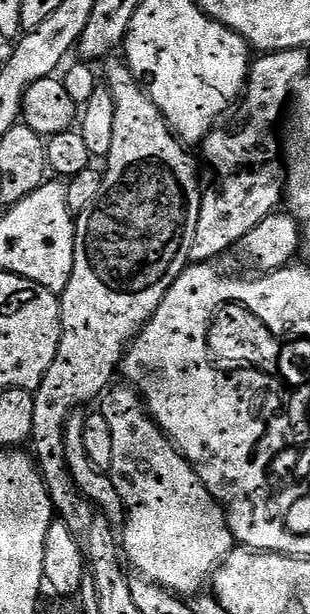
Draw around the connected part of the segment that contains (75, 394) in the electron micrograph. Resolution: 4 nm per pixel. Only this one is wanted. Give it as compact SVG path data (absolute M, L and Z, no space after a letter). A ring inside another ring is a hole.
M111 60L110 66L106 69L106 78L104 84L110 90L112 95L112 103L116 103L116 123L112 123L112 147L108 151L108 155L104 159L104 172L102 173L102 186L100 187L100 195L96 199L96 203L92 203L92 207L88 207L88 211L77 214L76 224L74 227L74 266L72 267L72 275L68 279L68 287L60 294L62 303L62 334L60 335L60 347L56 347L56 359L52 359L52 367L48 367L48 371L42 377L37 389L33 390L34 402L36 407L32 414L32 435L28 442L29 448L32 450L32 456L38 463L38 472L42 474L48 495L54 504L55 514L66 525L74 525L74 529L78 529L78 533L82 533L82 529L86 529L86 525L96 525L96 513L93 508L84 500L78 485L74 482L74 477L70 474L70 468L66 465L66 424L68 419L75 411L81 410L82 405L86 405L89 401L97 402L111 388L114 373L119 372L122 364L122 354L125 353L127 345L134 340L140 330L152 319L154 312L160 307L160 303L164 299L164 295L172 287L172 283L176 283L176 279L188 265L191 264L190 252L192 251L192 239L196 236L196 219L200 219L200 207L202 206L202 195L204 192L203 182L198 182L198 169L194 166L194 161L190 158L190 153L185 144L179 141L177 136L170 129L170 125L164 119L161 109L154 106L154 102L146 96L145 89L138 84L135 77L130 74L129 65L121 60Z

